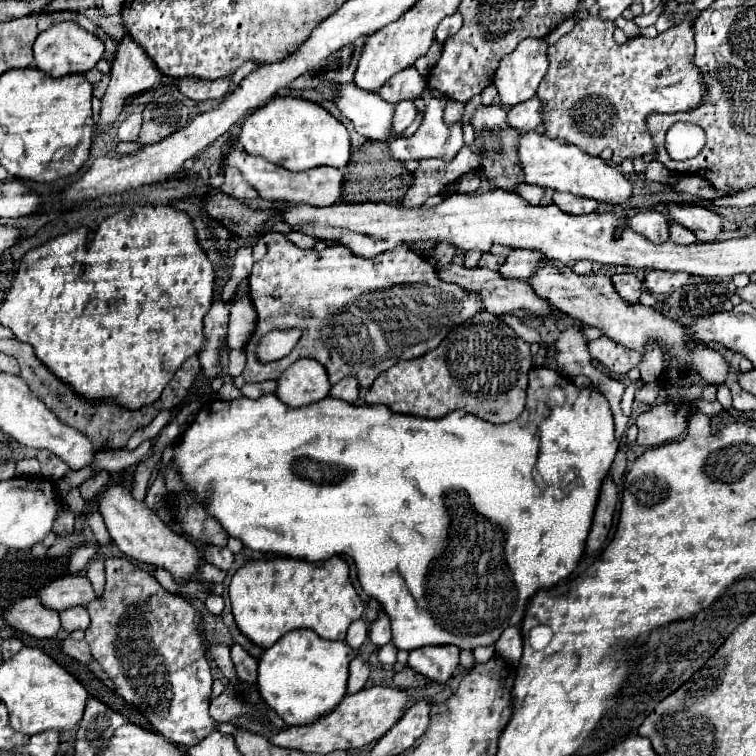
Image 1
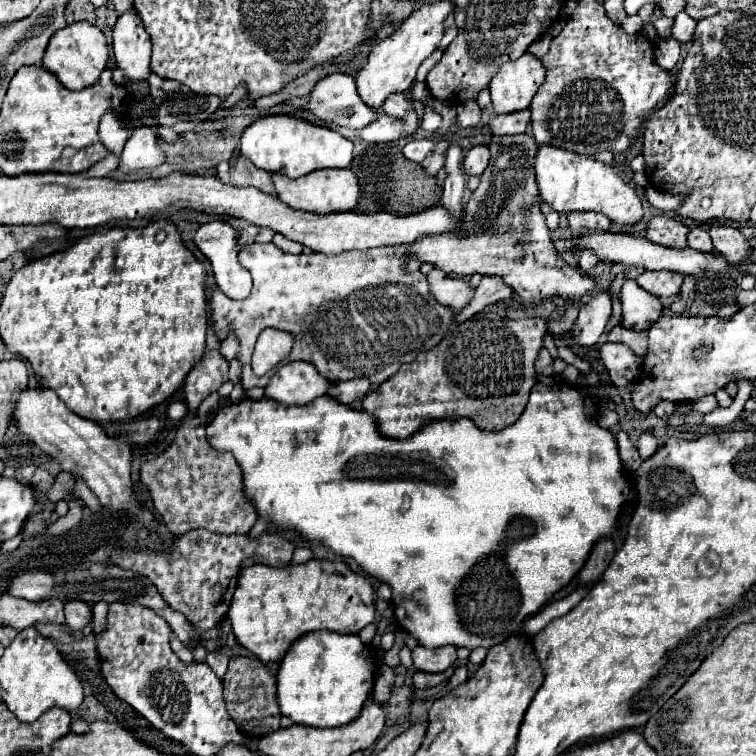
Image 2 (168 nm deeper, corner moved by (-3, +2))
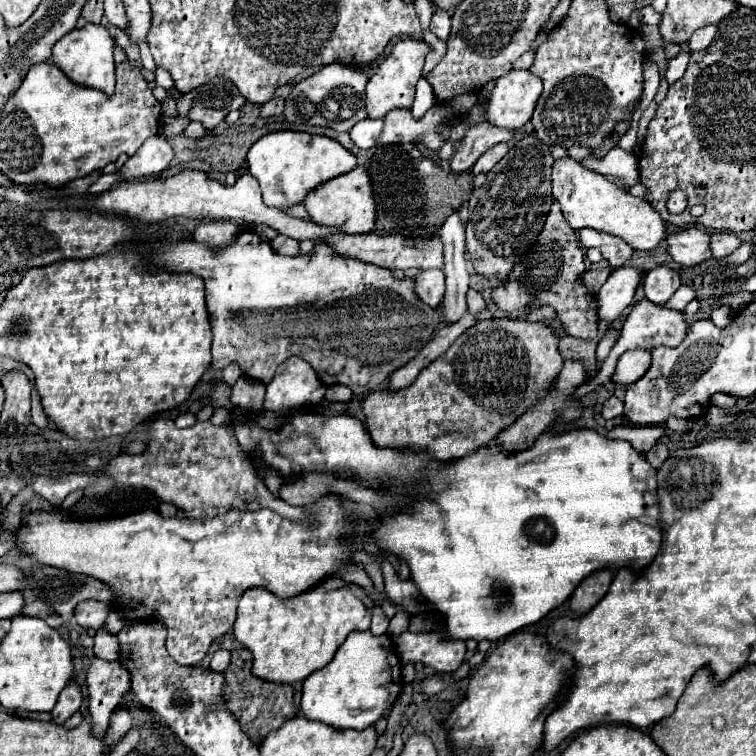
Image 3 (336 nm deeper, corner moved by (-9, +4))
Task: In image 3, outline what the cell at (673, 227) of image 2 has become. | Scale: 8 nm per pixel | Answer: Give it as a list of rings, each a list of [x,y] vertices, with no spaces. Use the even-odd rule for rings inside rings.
[[[689,227],[667,237],[669,255],[683,267],[697,267],[709,261],[711,255],[711,235],[699,227]]]

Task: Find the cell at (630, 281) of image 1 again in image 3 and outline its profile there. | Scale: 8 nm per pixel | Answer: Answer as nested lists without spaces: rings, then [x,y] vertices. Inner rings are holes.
[[[643,299],[641,303],[637,303],[631,313],[627,315],[627,321],[621,329],[621,337],[619,341],[615,343],[615,347],[611,349],[609,357],[603,361],[601,369],[599,369],[599,375],[590,382],[587,382],[575,391],[575,397],[577,399],[582,398],[586,394],[596,391],[599,387],[604,386],[605,383],[611,381],[611,375],[615,373],[615,363],[619,361],[619,357],[627,351],[627,349],[653,349],[653,347],[659,347],[659,345],[667,345],[667,347],[677,347],[687,335],[687,321],[683,317],[683,313],[679,311],[673,311],[673,309],[667,309],[667,307],[661,307],[661,305],[655,305],[647,299]]]

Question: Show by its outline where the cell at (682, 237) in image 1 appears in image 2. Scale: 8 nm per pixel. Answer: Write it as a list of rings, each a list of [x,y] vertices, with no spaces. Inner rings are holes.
[[[701,225],[691,227],[689,237],[687,237],[687,245],[689,245],[691,249],[697,249],[697,251],[713,251],[711,239],[709,239],[707,231],[705,231]]]

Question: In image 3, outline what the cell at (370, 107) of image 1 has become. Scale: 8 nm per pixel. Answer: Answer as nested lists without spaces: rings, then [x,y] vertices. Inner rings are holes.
[[[327,65],[317,73],[297,81],[285,97],[283,117],[291,125],[319,125],[335,131],[351,131],[351,127],[367,117],[365,113],[365,85],[369,77],[363,71],[345,65]]]

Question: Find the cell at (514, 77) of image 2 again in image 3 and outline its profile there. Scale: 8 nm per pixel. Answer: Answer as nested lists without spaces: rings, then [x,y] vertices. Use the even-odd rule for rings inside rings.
[[[509,71],[495,81],[485,107],[485,119],[495,127],[517,131],[531,119],[541,91],[543,83],[533,73]]]

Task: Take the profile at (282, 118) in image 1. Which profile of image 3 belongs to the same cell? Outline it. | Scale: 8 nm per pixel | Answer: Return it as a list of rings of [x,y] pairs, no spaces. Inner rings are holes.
[[[277,131],[261,137],[247,153],[249,173],[259,181],[263,191],[263,203],[275,209],[287,209],[303,203],[307,193],[315,187],[345,175],[357,165],[353,153],[341,147],[329,137],[297,133],[297,131]]]

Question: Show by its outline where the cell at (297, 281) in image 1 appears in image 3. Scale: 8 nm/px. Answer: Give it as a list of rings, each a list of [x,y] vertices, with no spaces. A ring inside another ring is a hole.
[[[241,231],[227,247],[217,251],[205,243],[187,239],[161,247],[161,251],[151,255],[151,261],[169,273],[195,273],[203,277],[213,329],[213,369],[225,369],[227,365],[237,363],[245,377],[261,383],[269,383],[277,365],[295,355],[315,369],[325,387],[341,383],[347,385],[353,395],[363,395],[375,391],[395,369],[415,357],[423,345],[429,343],[439,325],[439,311],[415,297],[413,279],[397,281],[391,271],[357,259],[339,257],[325,243],[315,243],[313,251],[307,255],[285,257],[275,253],[257,233]],[[315,299],[327,299],[327,311],[297,309],[299,303],[315,303]]]

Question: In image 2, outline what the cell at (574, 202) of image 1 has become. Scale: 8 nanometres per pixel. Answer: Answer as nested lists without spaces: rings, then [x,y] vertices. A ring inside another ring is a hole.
[[[569,213],[567,221],[573,233],[579,233],[583,229],[611,229],[611,221],[601,213]]]

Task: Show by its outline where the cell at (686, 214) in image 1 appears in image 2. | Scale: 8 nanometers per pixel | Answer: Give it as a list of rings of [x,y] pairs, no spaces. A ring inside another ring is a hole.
[[[703,225],[705,231],[711,235],[711,241],[713,241],[713,247],[717,253],[723,253],[729,261],[741,261],[747,251],[749,251],[749,243],[747,239],[739,233],[739,229],[735,227],[725,227],[725,225]]]

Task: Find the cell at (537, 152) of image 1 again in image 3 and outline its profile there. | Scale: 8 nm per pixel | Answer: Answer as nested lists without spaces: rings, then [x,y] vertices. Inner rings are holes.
[[[557,159],[553,165],[553,197],[561,203],[563,215],[573,229],[591,227],[601,233],[617,235],[633,249],[651,251],[667,235],[667,225],[661,215],[643,199],[631,197],[625,189],[615,187],[607,177],[585,169],[575,159]]]

